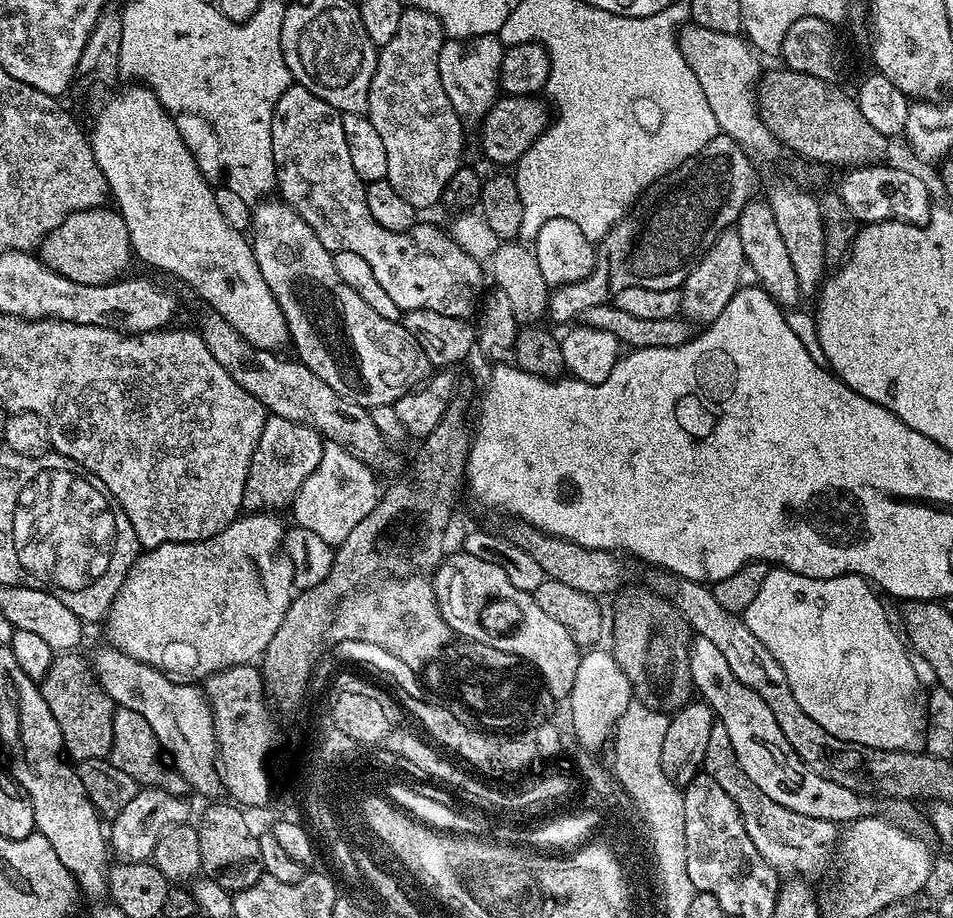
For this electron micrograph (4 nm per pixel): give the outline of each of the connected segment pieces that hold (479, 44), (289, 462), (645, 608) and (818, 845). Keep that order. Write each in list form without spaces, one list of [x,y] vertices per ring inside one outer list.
[[[497,35],[481,36],[475,44],[476,48],[455,38],[443,41],[439,50],[438,72],[442,88],[457,117],[476,122],[489,112],[498,98],[500,66],[506,50]]]
[[[269,415],[265,419],[260,440],[252,452],[252,461],[244,482],[243,507],[248,510],[264,510],[260,508],[291,505],[307,476],[318,466],[323,445],[321,435],[310,425]]]
[[[632,592],[624,596],[610,612],[610,651],[629,679],[633,697],[647,707],[659,710],[679,710],[689,703],[694,696],[691,670],[688,665],[690,627],[684,616],[671,599],[663,600],[652,592]]]
[[[763,794],[749,800],[736,800],[736,805],[742,814],[746,834],[750,834],[750,842],[758,846],[758,852],[762,854],[762,858],[766,858],[768,865],[777,870],[797,868],[800,872],[810,871],[815,866],[816,859],[823,854],[834,830],[832,822],[794,813]]]

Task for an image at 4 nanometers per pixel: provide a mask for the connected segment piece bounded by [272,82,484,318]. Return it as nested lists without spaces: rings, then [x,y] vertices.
[[[298,83],[288,85],[272,112],[272,154],[279,199],[290,205],[308,223],[310,230],[318,234],[318,242],[322,242],[329,252],[350,250],[366,258],[370,270],[374,270],[374,278],[378,278],[386,294],[394,298],[400,309],[434,310],[438,314],[461,318],[473,315],[481,295],[480,283],[484,280],[480,273],[481,265],[475,258],[468,256],[447,231],[439,232],[432,224],[417,223],[411,232],[393,230],[374,222],[366,206],[365,185],[350,162],[350,150],[346,150],[346,134],[342,130],[340,116],[325,100]]]

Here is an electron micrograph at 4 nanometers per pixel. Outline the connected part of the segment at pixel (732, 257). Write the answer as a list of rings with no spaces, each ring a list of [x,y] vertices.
[[[734,228],[728,229],[701,253],[683,277],[680,288],[681,313],[693,323],[711,323],[725,309],[726,304],[741,285],[742,270],[746,266],[742,240]]]

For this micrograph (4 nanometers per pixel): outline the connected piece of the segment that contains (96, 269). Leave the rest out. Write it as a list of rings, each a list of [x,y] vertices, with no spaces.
[[[107,206],[70,212],[38,245],[41,262],[60,276],[79,284],[98,286],[113,283],[125,275],[124,266],[132,256],[132,239],[119,211]]]

